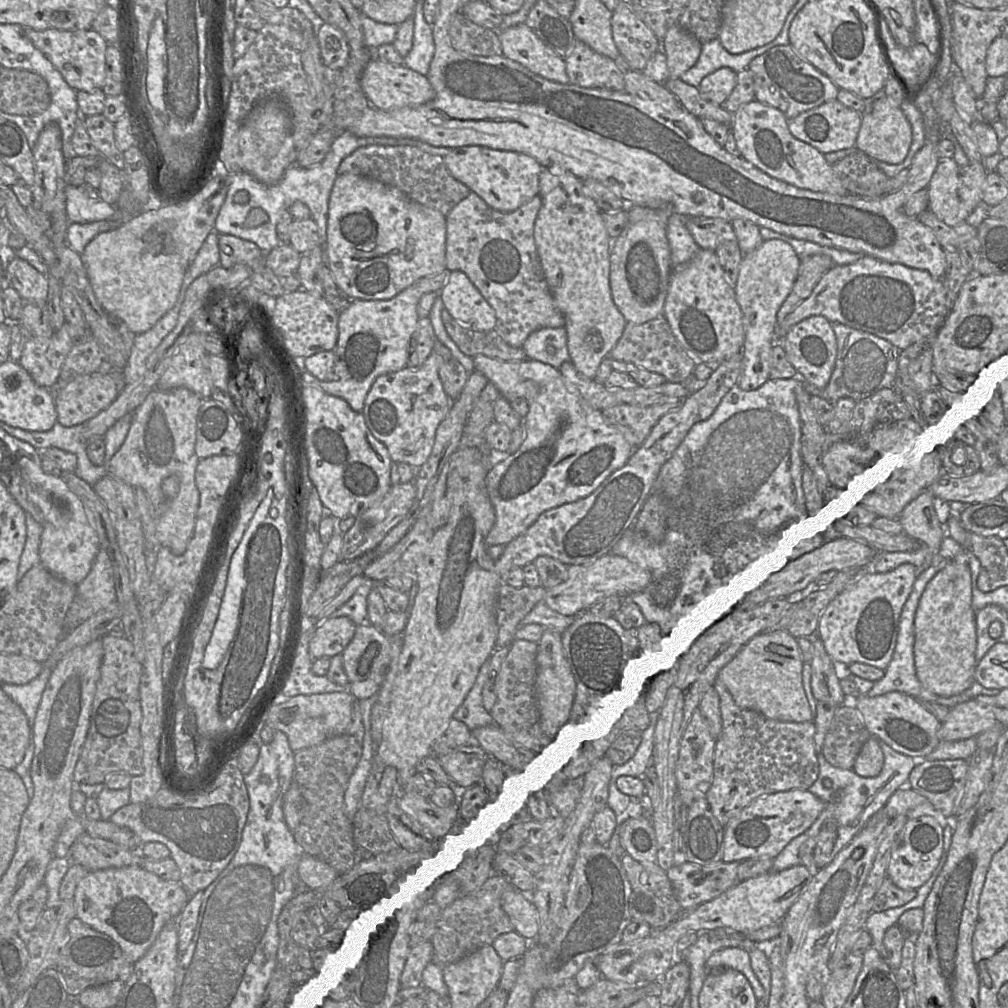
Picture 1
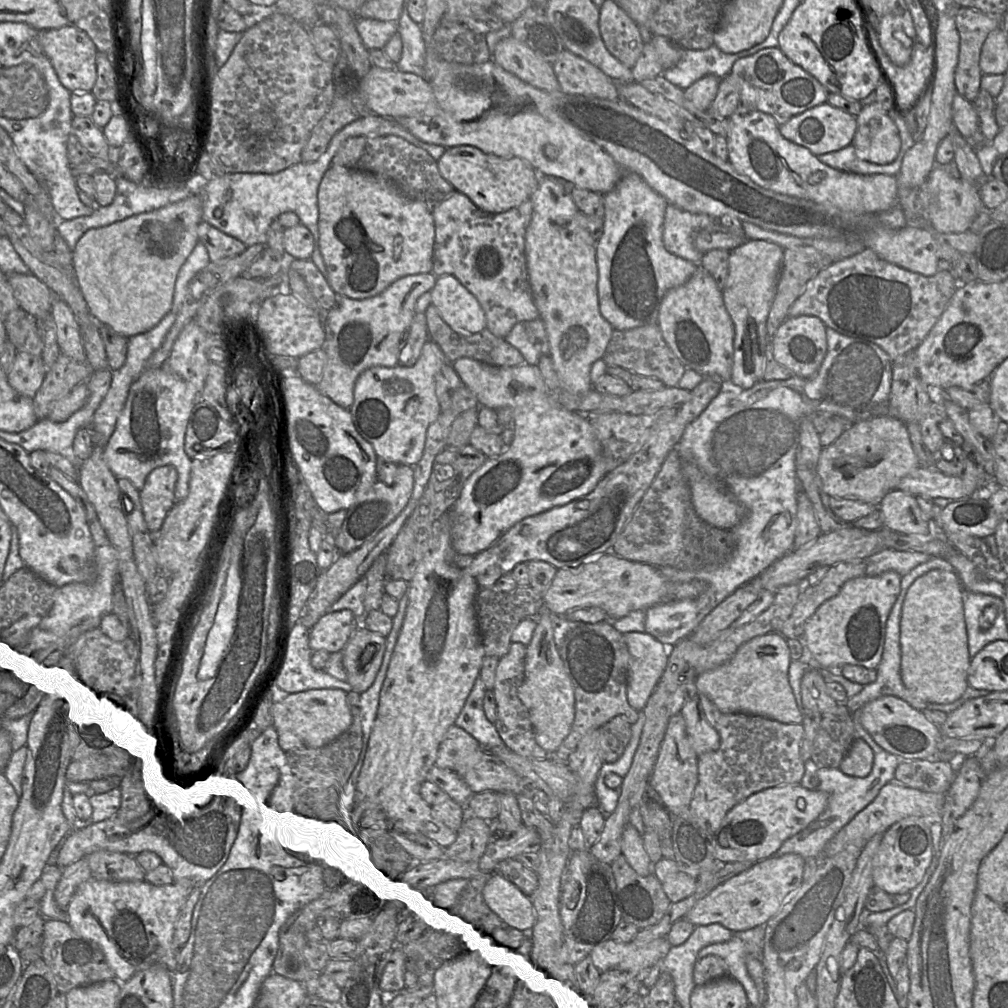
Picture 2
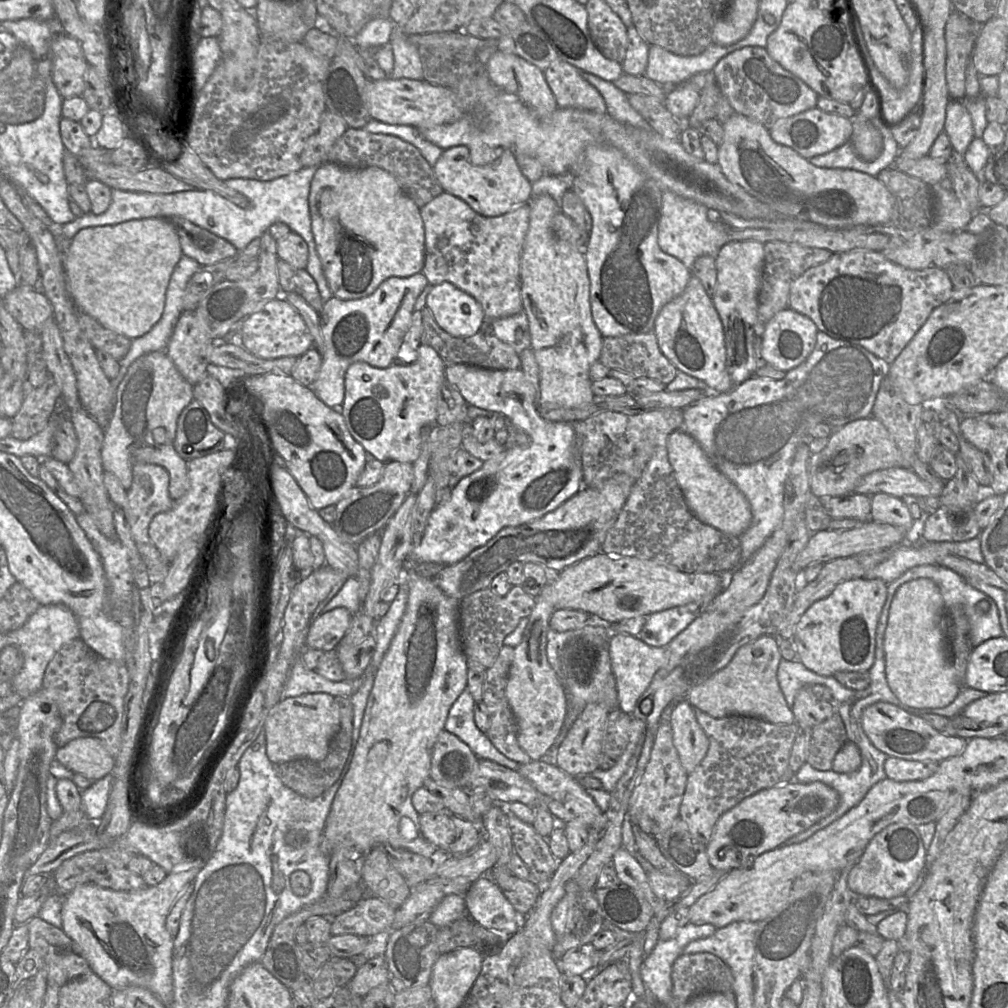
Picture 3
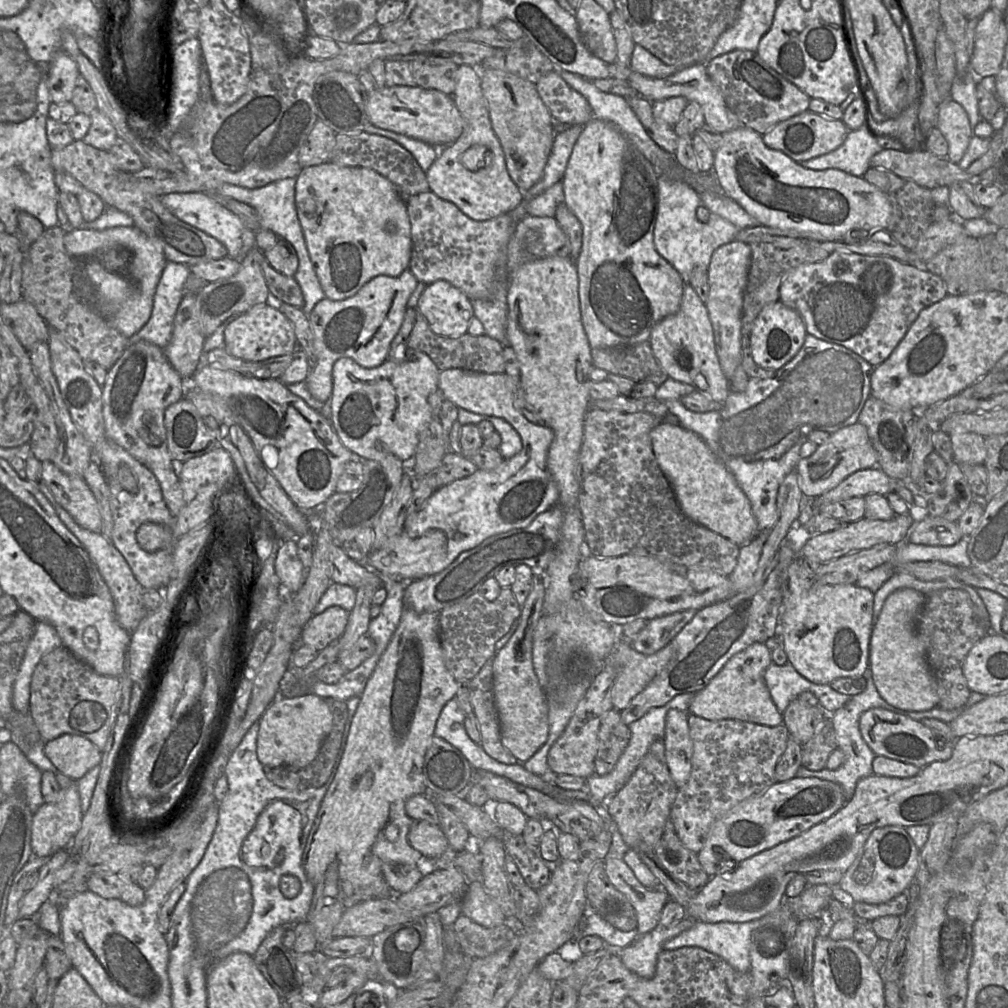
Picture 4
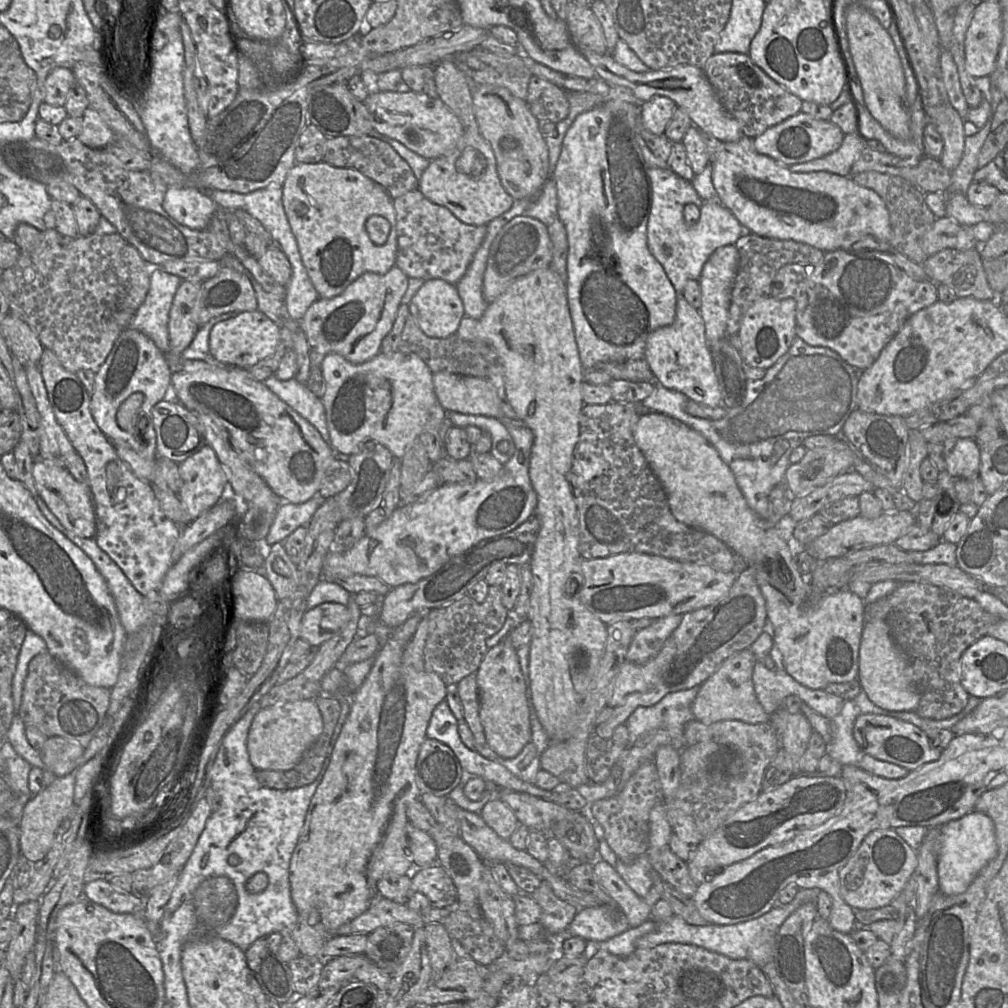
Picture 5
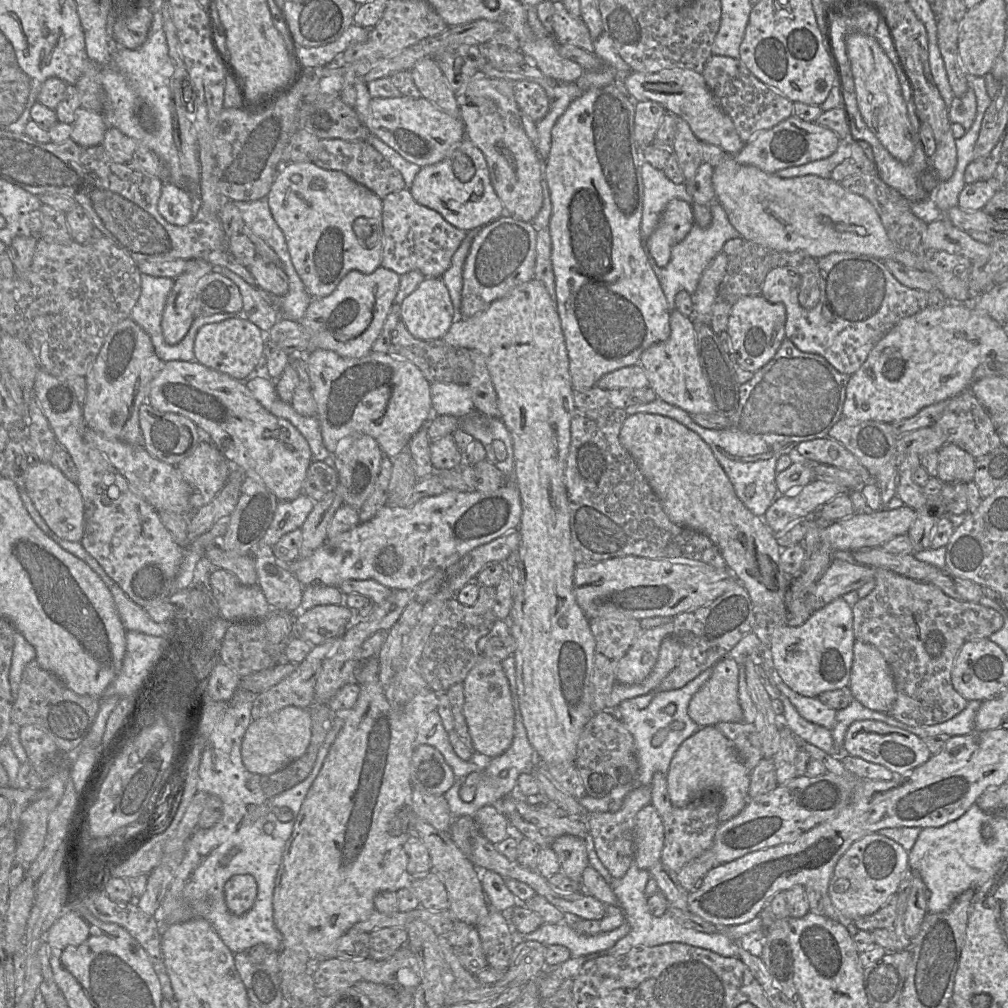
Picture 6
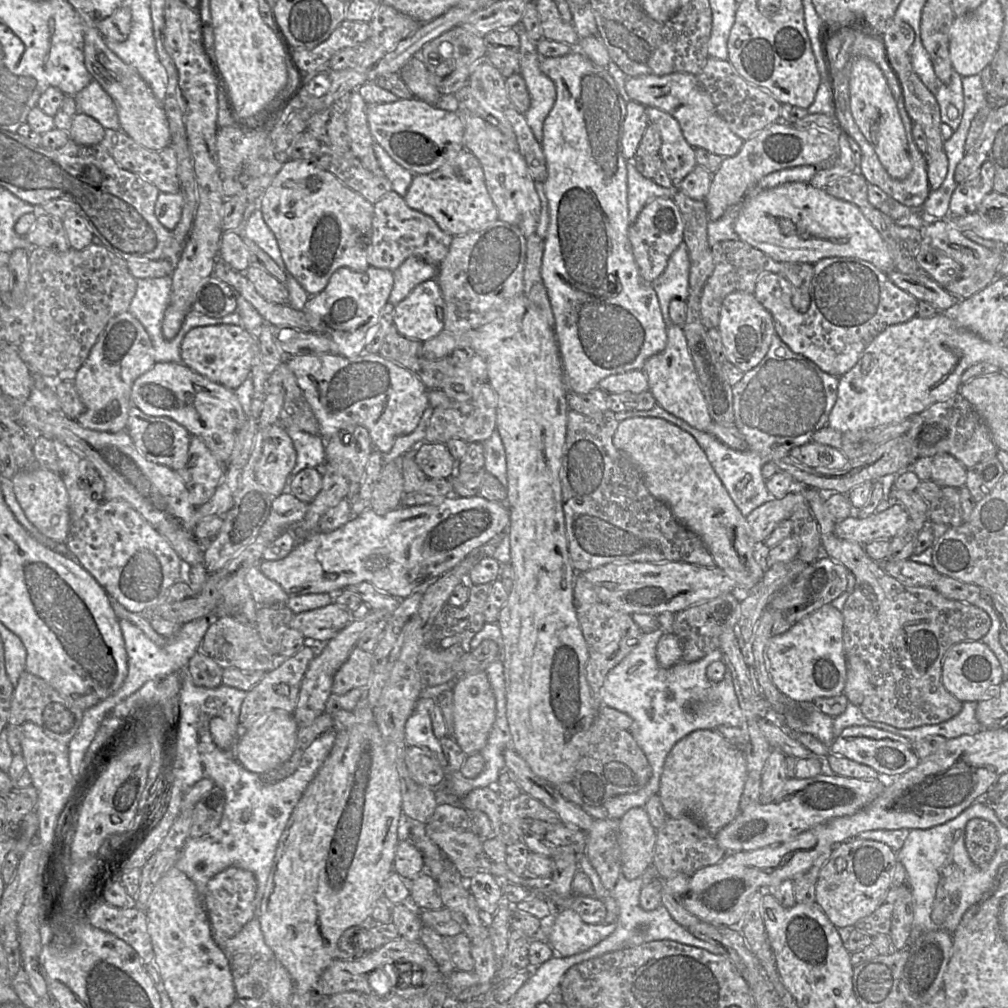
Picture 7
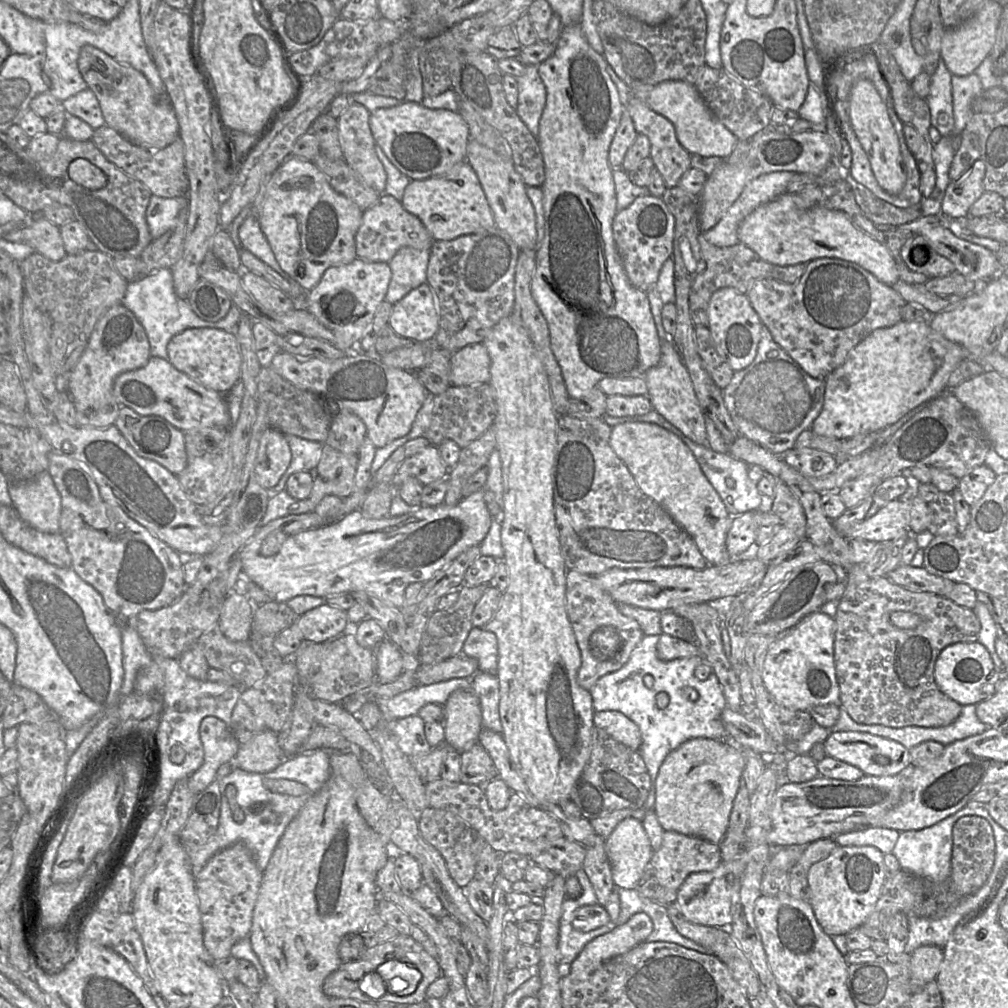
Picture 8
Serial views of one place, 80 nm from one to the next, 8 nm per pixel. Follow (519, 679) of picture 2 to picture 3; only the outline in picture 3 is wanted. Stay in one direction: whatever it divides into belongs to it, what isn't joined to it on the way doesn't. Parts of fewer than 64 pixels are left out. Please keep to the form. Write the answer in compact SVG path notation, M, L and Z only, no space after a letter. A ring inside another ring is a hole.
M503 646L497 658L487 669L483 684L482 701L486 705L489 718L489 727L486 731L489 740L506 758L514 763L523 764L529 762L531 759L518 744L516 719L505 695L509 669L513 657L514 647Z

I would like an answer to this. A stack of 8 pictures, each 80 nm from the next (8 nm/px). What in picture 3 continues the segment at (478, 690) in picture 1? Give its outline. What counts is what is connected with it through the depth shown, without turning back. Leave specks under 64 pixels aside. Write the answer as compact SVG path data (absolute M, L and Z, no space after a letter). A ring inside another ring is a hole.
M463 691L452 705L444 726L444 731L458 736L477 756L512 770L518 765L500 753L488 738L487 732L480 730L474 721L475 701L468 691Z

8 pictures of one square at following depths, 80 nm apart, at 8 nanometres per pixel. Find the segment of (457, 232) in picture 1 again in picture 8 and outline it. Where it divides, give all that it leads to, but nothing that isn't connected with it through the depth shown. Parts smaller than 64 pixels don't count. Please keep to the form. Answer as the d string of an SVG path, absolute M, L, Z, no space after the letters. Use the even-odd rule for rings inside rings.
M385 194L363 211L362 222L355 235L357 257L369 262L389 263L401 248L412 247L430 251L434 243L420 219L407 212L401 201Z

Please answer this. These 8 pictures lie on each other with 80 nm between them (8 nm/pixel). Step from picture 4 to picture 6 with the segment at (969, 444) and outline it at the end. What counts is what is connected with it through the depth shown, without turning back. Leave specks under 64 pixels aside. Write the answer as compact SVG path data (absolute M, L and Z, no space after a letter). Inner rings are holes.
M945 444L938 450L937 478L944 484L973 481L976 459L955 444Z

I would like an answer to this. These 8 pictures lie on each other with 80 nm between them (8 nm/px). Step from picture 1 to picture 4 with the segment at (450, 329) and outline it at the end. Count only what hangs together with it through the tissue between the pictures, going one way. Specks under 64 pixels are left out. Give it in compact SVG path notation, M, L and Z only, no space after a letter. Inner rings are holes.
M417 311L415 323L407 340L409 349L427 354L439 371L458 368L481 373L504 373L506 370L505 345L488 335L473 336L465 334L459 337L446 337L435 334L422 313Z

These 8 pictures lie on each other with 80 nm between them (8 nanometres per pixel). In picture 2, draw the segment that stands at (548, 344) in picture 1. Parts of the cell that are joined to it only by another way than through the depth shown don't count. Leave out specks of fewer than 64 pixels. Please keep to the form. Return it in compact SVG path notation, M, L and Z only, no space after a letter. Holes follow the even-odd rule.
M540 319L517 323L504 339L520 351L527 364L537 365L542 356L548 355L548 341L545 326Z

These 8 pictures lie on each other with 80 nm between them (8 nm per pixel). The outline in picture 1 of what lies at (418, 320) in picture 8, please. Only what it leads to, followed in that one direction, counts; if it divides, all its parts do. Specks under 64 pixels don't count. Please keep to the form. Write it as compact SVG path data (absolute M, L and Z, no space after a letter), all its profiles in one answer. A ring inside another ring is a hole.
M451 272L445 286L439 291L444 309L458 322L477 331L492 331L496 313L468 276Z

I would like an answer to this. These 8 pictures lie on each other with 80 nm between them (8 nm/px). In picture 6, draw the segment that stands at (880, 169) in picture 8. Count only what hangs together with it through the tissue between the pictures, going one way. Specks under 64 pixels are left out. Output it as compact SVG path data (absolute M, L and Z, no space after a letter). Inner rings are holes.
M853 33L846 39L851 61L851 72L861 116L883 147L895 159L908 161L914 152L907 105L902 95L901 84L895 66L878 41L870 36Z

